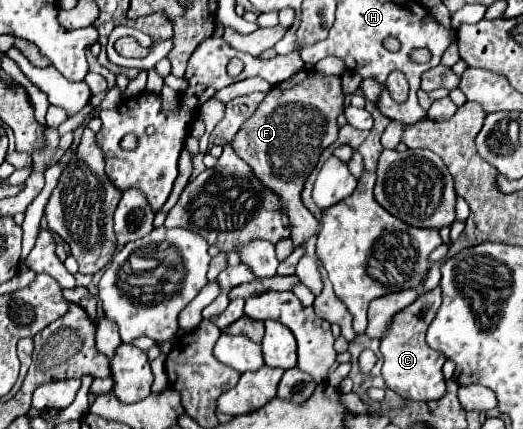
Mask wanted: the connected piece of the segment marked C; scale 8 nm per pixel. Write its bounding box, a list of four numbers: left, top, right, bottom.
[381,289,447,401]

